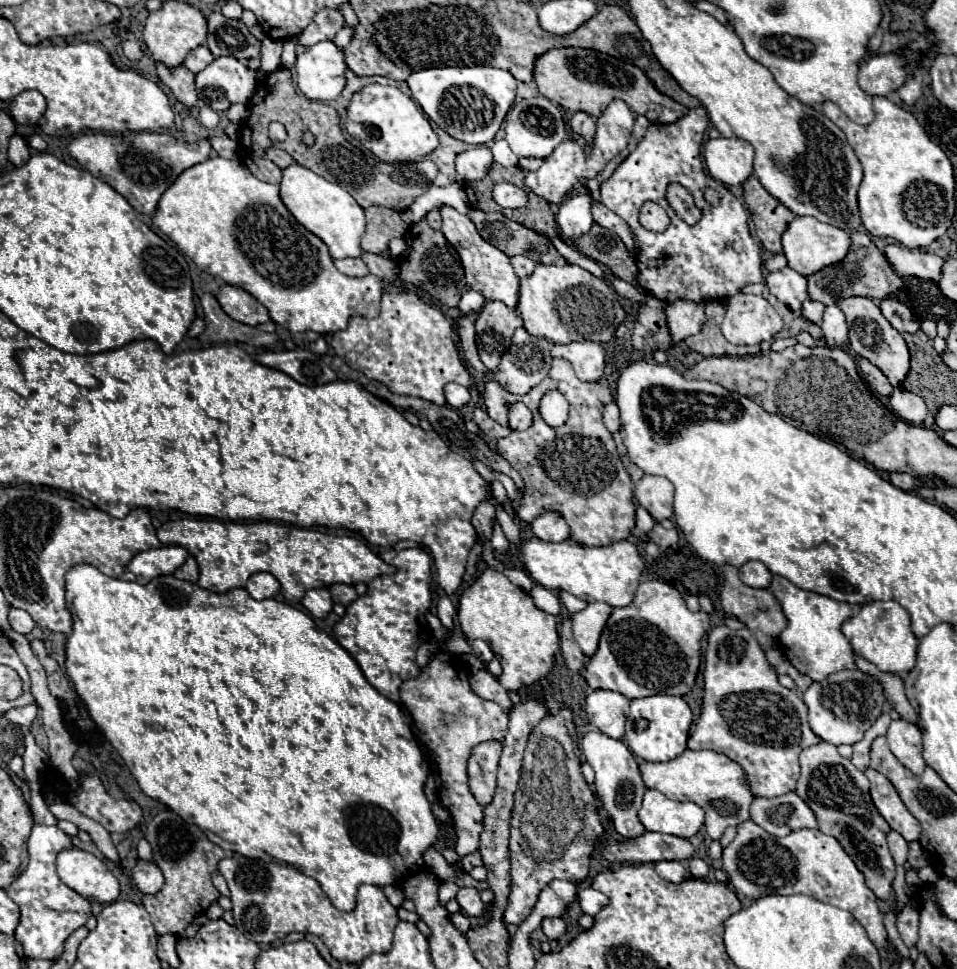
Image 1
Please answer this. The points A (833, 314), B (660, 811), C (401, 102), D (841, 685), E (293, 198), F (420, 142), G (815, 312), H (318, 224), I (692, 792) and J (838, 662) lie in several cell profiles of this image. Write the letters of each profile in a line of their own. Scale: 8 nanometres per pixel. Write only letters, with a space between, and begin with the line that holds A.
A
B
C F
D
E H
G
I
J

